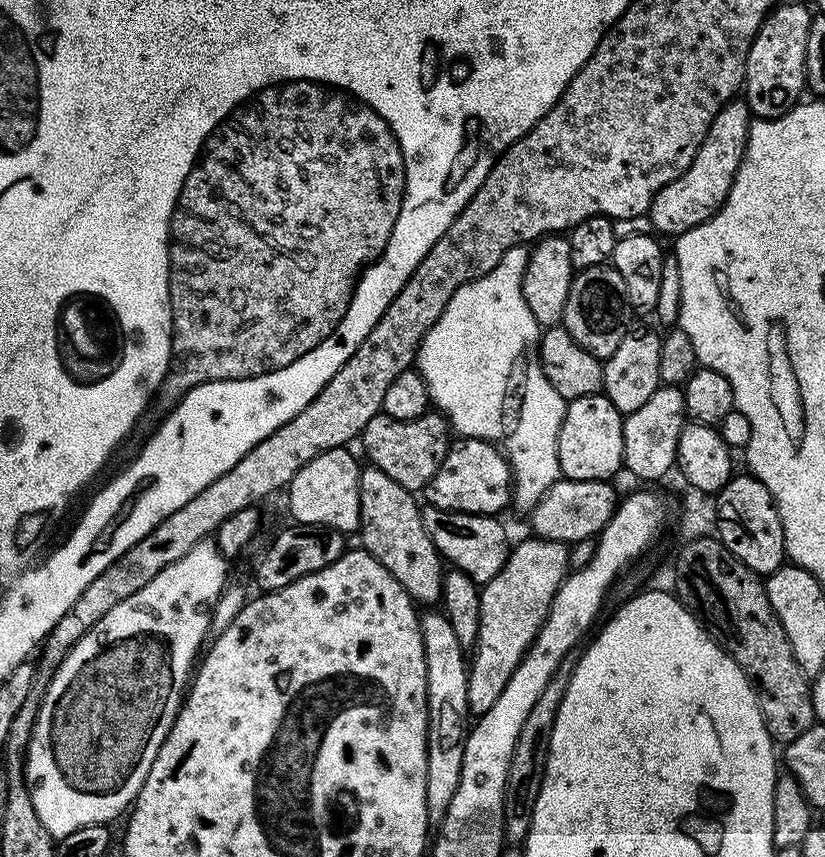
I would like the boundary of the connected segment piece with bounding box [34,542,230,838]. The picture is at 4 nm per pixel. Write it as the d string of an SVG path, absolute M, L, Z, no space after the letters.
M201 542L196 544L194 550L190 550L190 554L178 558L178 562L162 569L154 578L154 582L146 582L146 586L142 586L142 590L138 590L138 594L130 594L130 598L126 598L126 602L118 602L118 606L114 606L114 610L110 610L110 614L106 614L106 618L99 620L68 651L66 658L56 667L56 673L52 675L51 680L46 685L48 693L43 693L40 701L40 713L36 719L36 734L34 737L36 813L38 818L42 818L42 826L46 826L46 830L53 838L69 836L74 834L74 830L85 828L91 824L108 824L119 812L127 813L129 811L130 805L135 801L137 794L146 782L146 774L150 774L150 766L154 766L154 758L158 758L158 750L162 746L162 742L166 742L166 738L170 734L176 715L180 713L182 701L186 696L186 689L190 684L190 673L193 671L194 661L201 651L200 643L203 642L204 635L209 635L210 632L212 608L215 607L220 593L224 591L230 580L228 564L229 561L216 549L215 543Z

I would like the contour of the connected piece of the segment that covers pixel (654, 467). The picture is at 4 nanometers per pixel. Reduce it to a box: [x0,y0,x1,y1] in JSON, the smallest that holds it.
[622,386,686,480]

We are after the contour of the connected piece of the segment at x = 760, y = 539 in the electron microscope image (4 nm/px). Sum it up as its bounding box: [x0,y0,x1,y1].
[714,474,785,578]

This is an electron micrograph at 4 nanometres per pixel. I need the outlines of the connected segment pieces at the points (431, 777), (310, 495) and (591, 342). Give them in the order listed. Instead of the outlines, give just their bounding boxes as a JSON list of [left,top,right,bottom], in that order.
[[421,610,470,826],[288,447,361,534],[562,263,634,361]]

